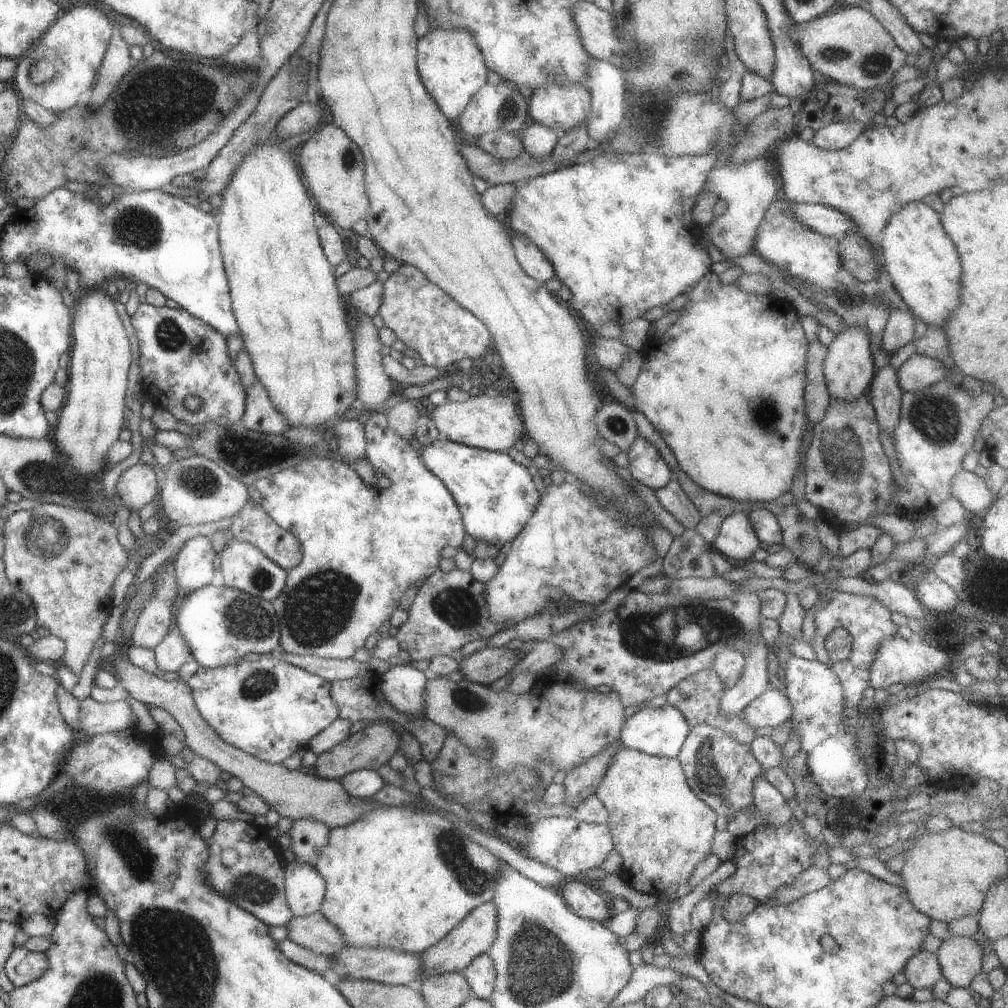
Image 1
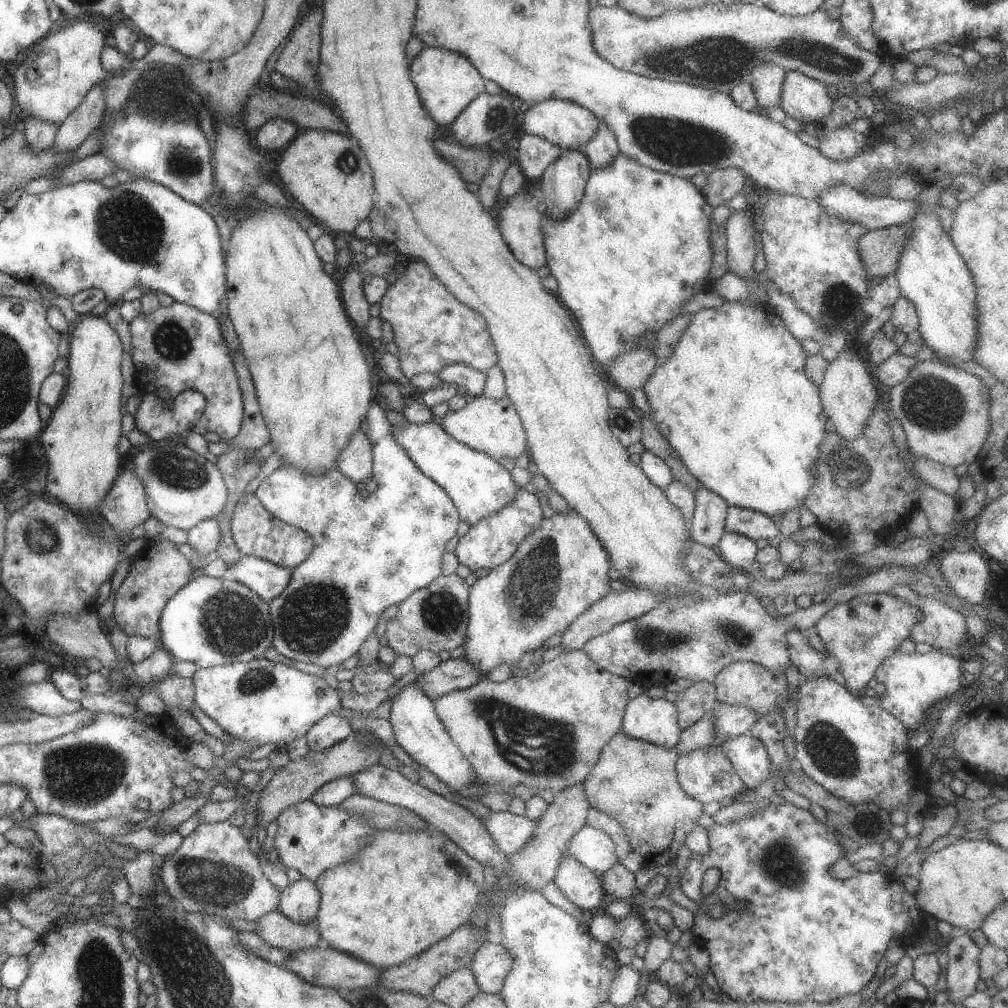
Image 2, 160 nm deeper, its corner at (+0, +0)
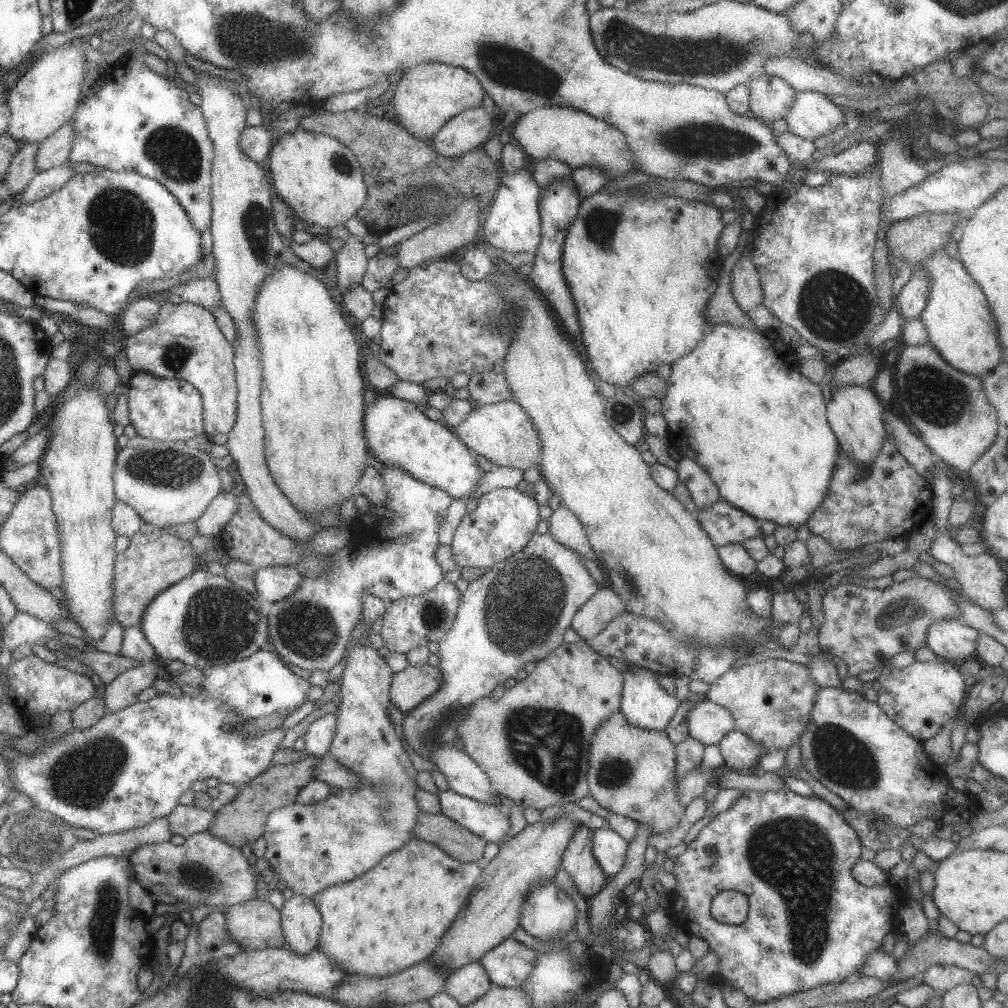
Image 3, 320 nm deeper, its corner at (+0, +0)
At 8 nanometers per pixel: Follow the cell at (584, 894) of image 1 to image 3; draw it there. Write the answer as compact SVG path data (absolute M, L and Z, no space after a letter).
M582 824L576 826L560 858L560 866L569 874L577 892L591 898L606 884L607 878L591 852L592 830Z

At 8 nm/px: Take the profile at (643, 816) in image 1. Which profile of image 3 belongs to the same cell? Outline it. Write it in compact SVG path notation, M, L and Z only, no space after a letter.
M615 710L600 722L588 746L588 795L604 809L630 818L639 825L647 825L652 834L664 836L679 822L685 808L675 794L675 757L674 744L663 730L627 724L623 715Z

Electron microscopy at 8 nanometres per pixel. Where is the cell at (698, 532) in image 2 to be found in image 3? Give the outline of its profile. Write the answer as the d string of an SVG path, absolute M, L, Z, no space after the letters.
M682 457L675 469L678 480L687 488L697 511L719 499L716 484L692 458Z

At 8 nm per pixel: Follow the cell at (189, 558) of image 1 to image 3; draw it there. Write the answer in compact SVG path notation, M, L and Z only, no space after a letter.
M235 490L219 491L207 508L194 520L197 535L219 537L220 530L238 509Z

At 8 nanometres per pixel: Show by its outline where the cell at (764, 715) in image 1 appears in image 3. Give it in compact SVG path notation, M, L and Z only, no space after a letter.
M707 699L697 701L686 714L688 736L704 745L715 745L733 729L730 712Z

